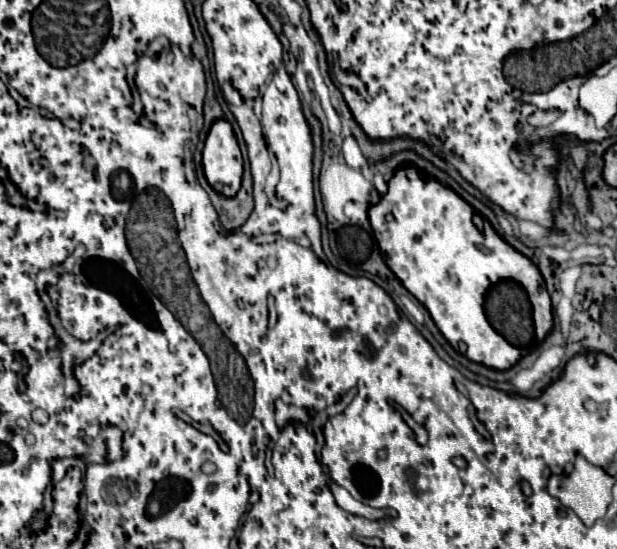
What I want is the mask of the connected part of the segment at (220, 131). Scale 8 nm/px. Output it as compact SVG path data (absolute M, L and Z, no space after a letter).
M216 120L202 152L208 184L226 198L234 198L242 182L242 152L234 130L226 120Z

